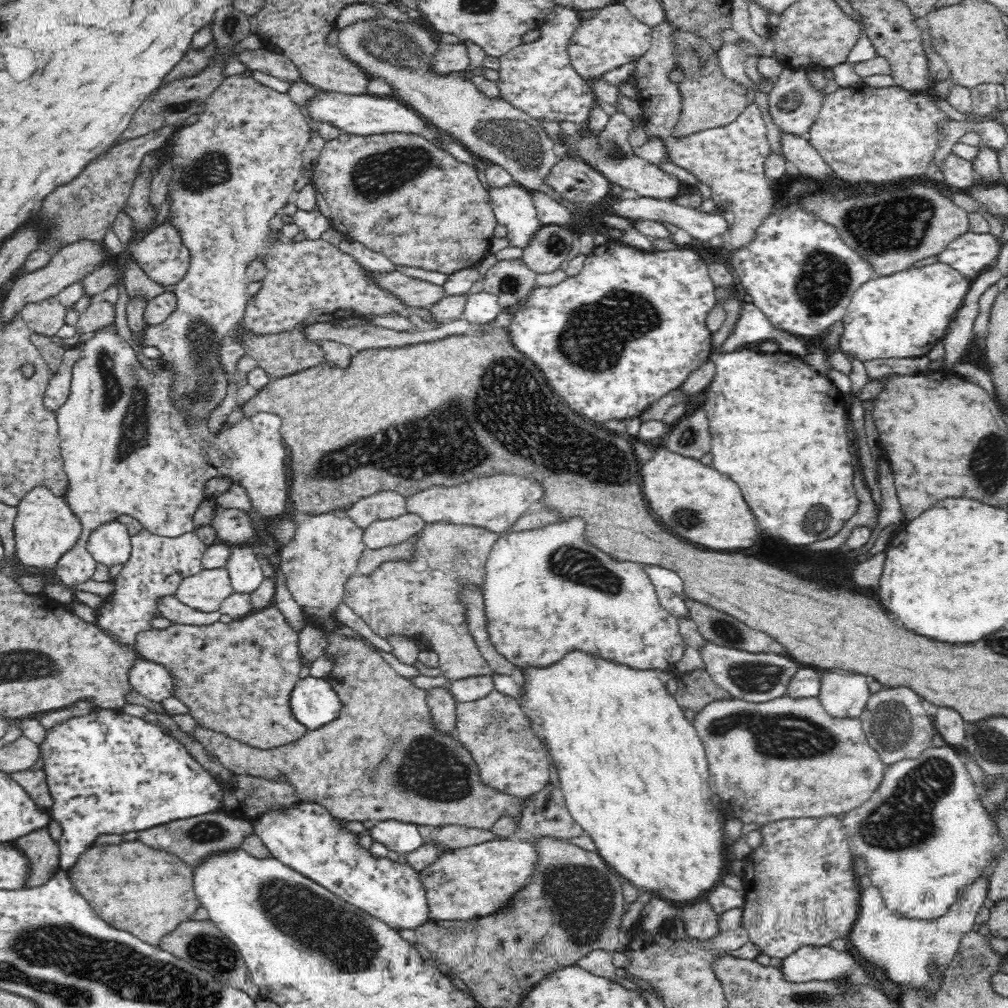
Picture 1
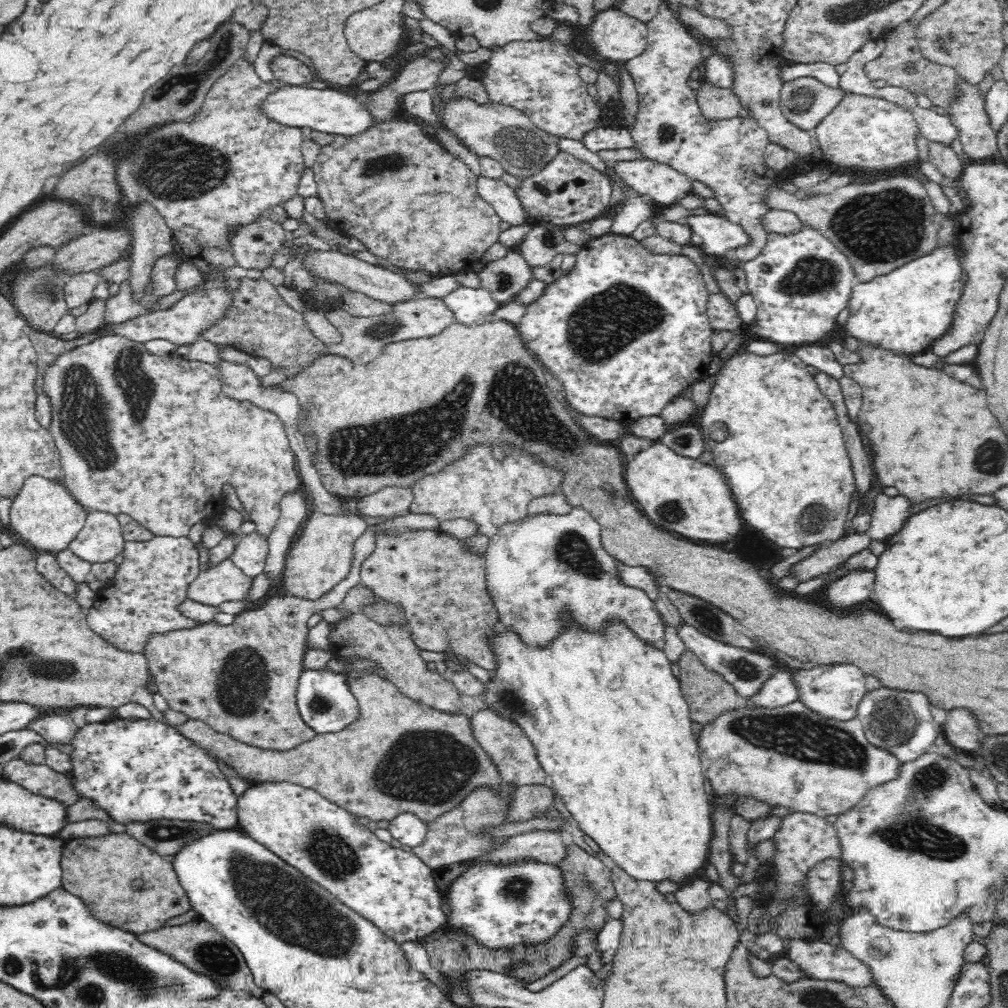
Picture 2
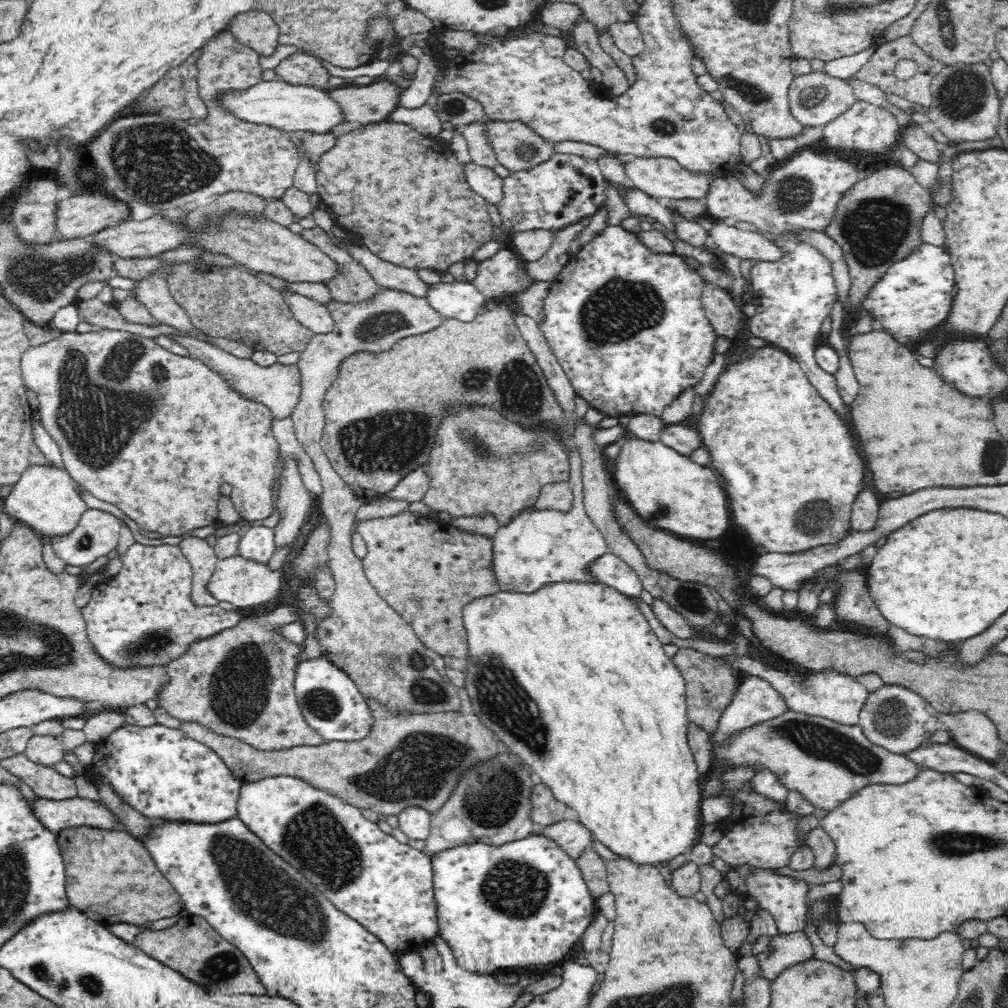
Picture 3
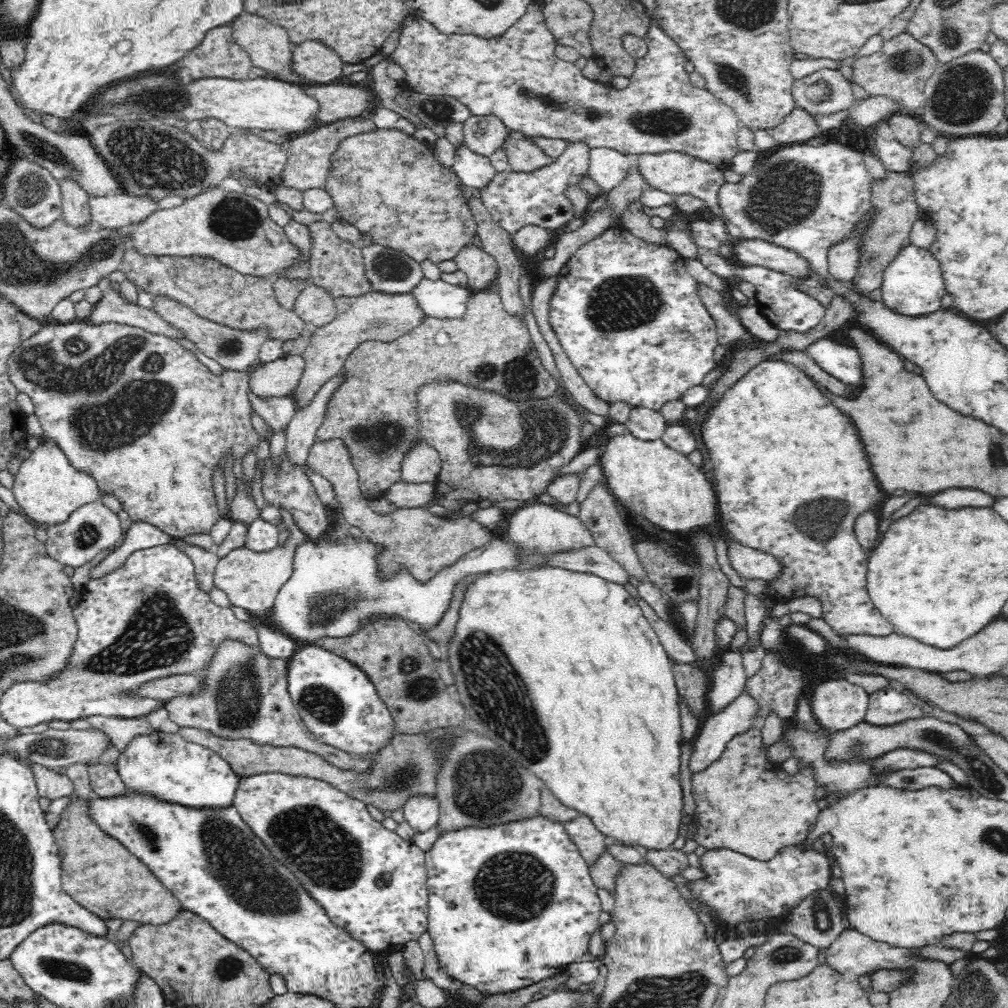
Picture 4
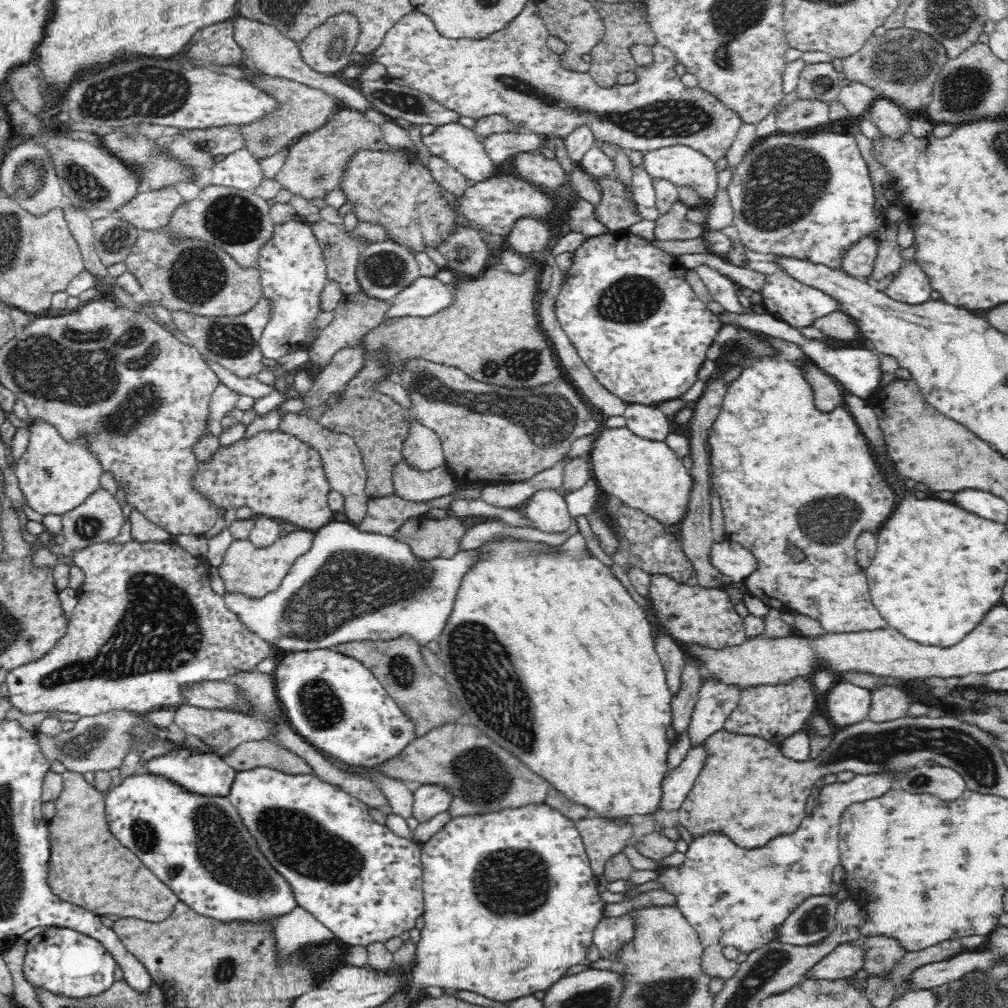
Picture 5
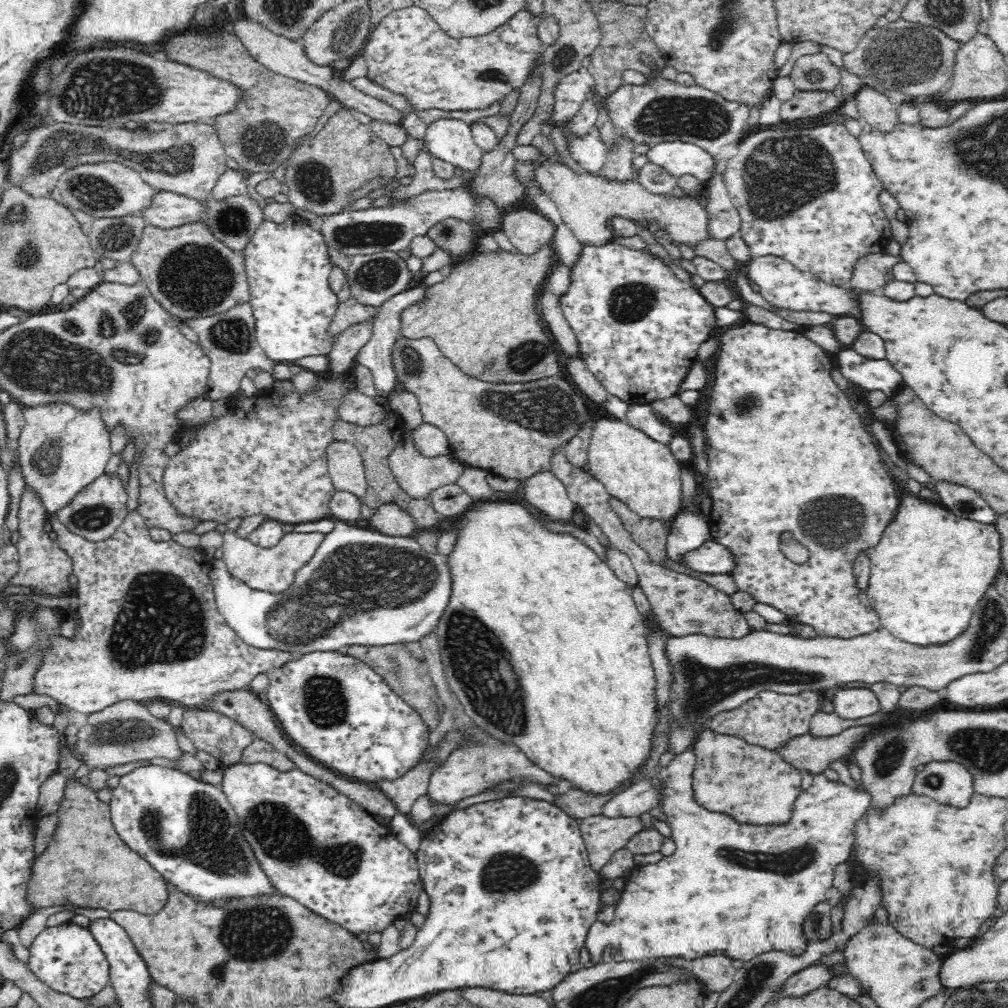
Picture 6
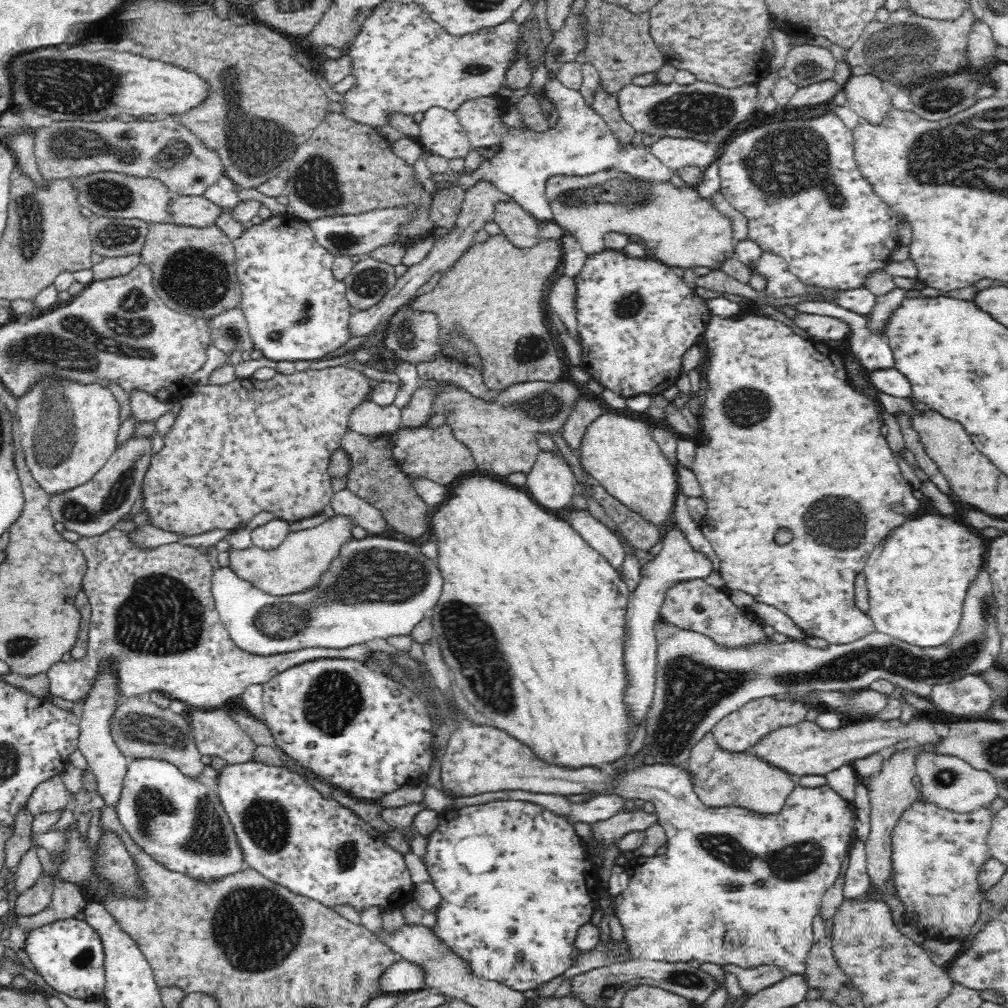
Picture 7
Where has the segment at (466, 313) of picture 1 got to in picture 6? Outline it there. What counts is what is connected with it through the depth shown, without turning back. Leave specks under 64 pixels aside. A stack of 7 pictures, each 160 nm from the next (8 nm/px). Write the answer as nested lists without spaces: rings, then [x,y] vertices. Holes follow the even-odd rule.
[[[420,283],[417,286],[411,286],[406,290],[395,294],[378,307],[377,318],[373,322],[373,333],[370,340],[362,345],[362,348],[357,350],[354,361],[358,364],[366,366],[372,371],[373,383],[376,387],[376,395],[378,397],[386,398],[392,395],[399,387],[398,377],[394,370],[393,360],[391,357],[391,350],[398,336],[401,332],[401,316],[403,310],[410,304],[419,301],[423,297],[423,292],[426,290],[425,286]]]

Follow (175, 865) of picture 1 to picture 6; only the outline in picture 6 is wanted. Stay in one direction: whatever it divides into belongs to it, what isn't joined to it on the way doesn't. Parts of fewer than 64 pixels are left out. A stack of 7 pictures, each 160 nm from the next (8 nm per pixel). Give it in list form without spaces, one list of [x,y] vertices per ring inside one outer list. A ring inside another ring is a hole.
[[[68,779],[64,802],[57,812],[57,828],[44,851],[35,858],[26,885],[29,908],[40,909],[74,903],[104,908],[110,913],[120,909],[154,914],[167,899],[164,879],[142,855],[124,842],[112,822],[109,803],[100,801],[96,791],[76,779]]]

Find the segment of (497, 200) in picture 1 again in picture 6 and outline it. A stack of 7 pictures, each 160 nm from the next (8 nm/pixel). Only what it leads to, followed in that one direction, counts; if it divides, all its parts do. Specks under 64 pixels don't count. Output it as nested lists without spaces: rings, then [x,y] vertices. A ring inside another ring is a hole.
[[[450,117],[430,122],[425,147],[433,157],[475,173],[485,153],[474,143],[470,126]]]

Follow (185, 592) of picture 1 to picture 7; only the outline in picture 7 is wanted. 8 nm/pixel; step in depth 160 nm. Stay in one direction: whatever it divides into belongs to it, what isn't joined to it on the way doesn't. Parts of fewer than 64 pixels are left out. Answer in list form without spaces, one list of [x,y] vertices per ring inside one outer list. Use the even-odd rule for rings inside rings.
[[[336,513],[316,527],[291,532],[278,548],[272,550],[261,549],[254,544],[246,550],[233,550],[225,539],[215,546],[228,552],[228,567],[242,580],[272,596],[289,597],[320,586],[323,574],[328,573],[332,562],[340,556],[344,544],[354,540],[352,528],[356,525],[350,515]]]

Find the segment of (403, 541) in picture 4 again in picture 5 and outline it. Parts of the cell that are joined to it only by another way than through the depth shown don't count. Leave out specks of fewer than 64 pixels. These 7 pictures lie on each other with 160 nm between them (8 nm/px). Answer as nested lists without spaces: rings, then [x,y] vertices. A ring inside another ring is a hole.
[[[284,411],[284,414],[280,416],[278,429],[300,436],[300,438],[308,443],[312,443],[320,451],[322,467],[326,471],[326,478],[331,486],[331,490],[344,495],[344,514],[350,522],[354,524],[359,523],[367,513],[367,504],[370,498],[365,494],[367,474],[361,452],[355,440],[347,434],[335,433],[324,428],[314,416],[308,416],[303,414],[303,412]],[[419,515],[410,518],[394,537],[410,543],[414,554],[422,559],[450,558],[459,551],[457,542],[466,528],[458,518],[430,520]]]

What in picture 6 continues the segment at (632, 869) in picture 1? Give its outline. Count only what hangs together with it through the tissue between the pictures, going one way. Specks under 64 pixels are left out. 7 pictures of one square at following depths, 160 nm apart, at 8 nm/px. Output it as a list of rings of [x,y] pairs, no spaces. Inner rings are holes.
[[[500,497],[480,499],[452,522],[452,530],[456,532],[456,542],[451,546],[450,554],[447,554],[451,594],[448,606],[442,612],[434,630],[439,641],[445,678],[463,714],[467,714],[477,726],[494,738],[518,745],[534,764],[556,777],[566,779],[576,788],[584,789],[590,794],[614,794],[614,790],[620,791],[630,786],[634,772],[648,760],[650,736],[661,716],[660,711],[655,708],[654,668],[646,645],[643,617],[634,603],[631,587],[618,578],[608,563],[584,544],[584,541],[573,536],[570,531],[550,529],[544,524],[544,520],[530,514],[520,502]]]

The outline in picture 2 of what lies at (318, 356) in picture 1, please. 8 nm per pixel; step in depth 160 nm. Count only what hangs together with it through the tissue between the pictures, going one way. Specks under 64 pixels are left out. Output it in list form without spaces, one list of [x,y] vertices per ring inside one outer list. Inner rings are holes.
[[[262,276],[258,280],[247,277],[238,279],[238,288],[231,289],[231,297],[223,315],[218,317],[209,327],[202,329],[200,336],[215,346],[228,345],[251,356],[266,357],[272,361],[274,368],[289,368],[292,371],[304,368],[314,361],[316,352],[325,347],[325,344],[316,338],[306,326],[303,313],[292,309],[278,294],[277,286]]]

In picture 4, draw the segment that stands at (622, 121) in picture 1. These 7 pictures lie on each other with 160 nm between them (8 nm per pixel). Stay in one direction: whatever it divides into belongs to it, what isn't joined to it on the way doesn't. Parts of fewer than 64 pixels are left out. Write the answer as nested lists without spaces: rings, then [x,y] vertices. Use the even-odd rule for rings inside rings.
[[[664,152],[642,154],[635,157],[635,163],[649,186],[667,194],[690,194],[706,202],[710,208],[718,208],[719,191],[725,184],[725,172],[706,159],[695,158],[685,152]]]

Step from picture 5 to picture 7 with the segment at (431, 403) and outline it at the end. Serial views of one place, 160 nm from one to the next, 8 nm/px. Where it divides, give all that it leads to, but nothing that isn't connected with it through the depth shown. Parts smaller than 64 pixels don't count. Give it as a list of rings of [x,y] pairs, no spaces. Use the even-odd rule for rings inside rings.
[[[440,271],[432,273],[430,278],[419,286],[412,300],[404,303],[385,324],[383,341],[386,347],[404,362],[409,362],[415,366],[421,362],[433,361],[440,356],[439,348],[437,348],[439,324],[436,313],[412,307],[412,301],[418,296],[430,292],[438,284],[440,277]],[[558,381],[548,384],[547,382],[524,382],[510,386],[508,390],[498,391],[491,402],[476,398],[470,392],[452,385],[445,384],[445,394],[436,401],[436,413],[448,413],[446,424],[452,425],[452,431],[457,440],[462,442],[474,457],[476,466],[480,470],[486,470],[496,476],[506,476],[514,472],[530,472],[537,454],[541,448],[535,441],[536,433],[560,432],[561,426],[565,423],[569,410],[579,400],[580,392],[576,385],[567,381]]]

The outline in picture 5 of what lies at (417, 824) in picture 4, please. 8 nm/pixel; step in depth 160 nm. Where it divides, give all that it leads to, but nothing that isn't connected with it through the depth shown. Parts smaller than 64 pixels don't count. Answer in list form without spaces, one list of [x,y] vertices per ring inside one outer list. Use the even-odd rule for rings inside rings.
[[[421,784],[413,793],[412,815],[420,822],[428,821],[436,814],[448,811],[454,800],[454,793],[450,793],[448,787],[440,784]]]

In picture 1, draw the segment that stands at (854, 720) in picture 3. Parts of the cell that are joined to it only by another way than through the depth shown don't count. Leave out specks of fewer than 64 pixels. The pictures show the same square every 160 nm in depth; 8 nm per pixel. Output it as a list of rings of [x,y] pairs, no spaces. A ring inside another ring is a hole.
[[[818,669],[817,698],[828,716],[856,718],[865,709],[871,695],[864,674],[848,674],[840,670]]]

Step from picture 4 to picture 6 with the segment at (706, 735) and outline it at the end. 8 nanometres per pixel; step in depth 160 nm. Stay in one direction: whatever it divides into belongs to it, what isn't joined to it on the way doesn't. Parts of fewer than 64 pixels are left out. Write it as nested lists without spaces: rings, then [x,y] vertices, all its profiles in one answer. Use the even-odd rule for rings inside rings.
[[[646,776],[618,791],[602,806],[601,815],[606,818],[638,817],[655,807],[659,807],[659,796]]]

